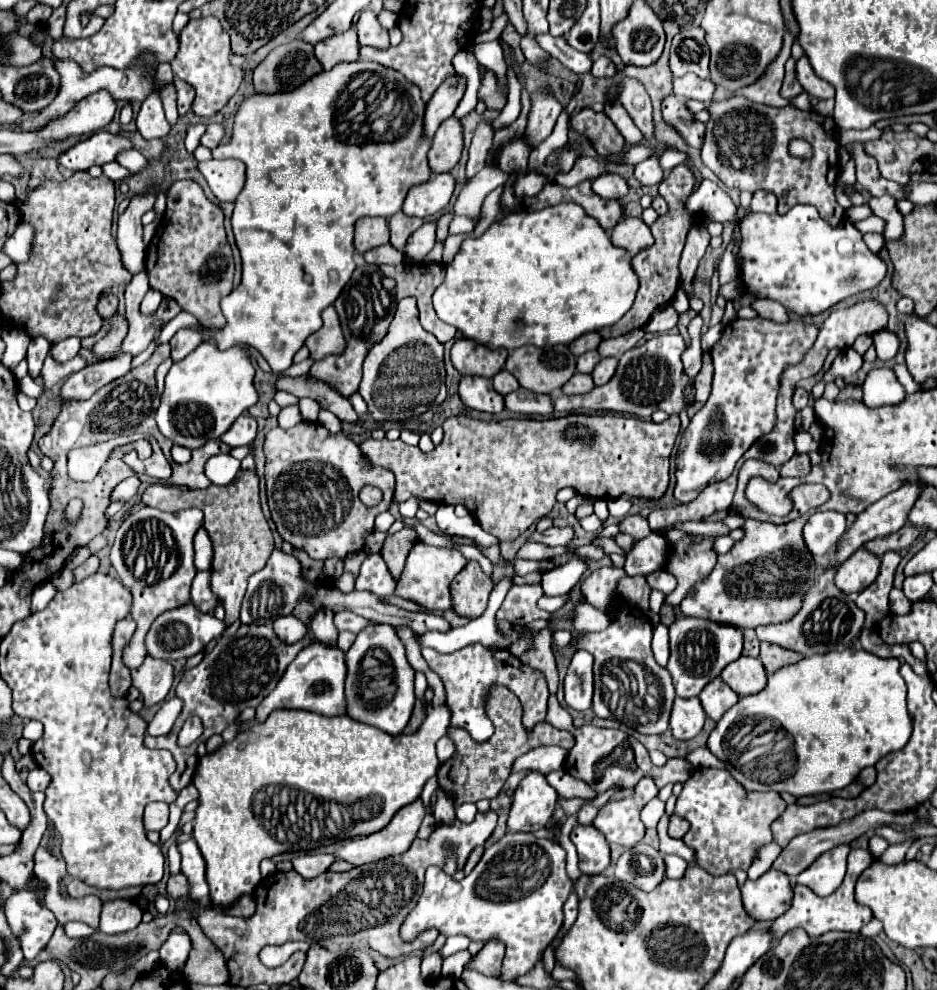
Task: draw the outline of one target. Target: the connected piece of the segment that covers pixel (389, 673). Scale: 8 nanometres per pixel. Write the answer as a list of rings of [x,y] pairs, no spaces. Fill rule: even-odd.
[[[370,624],[346,652],[346,700],[348,716],[376,726],[392,736],[402,734],[414,708],[414,670],[406,662],[406,648],[390,624]]]

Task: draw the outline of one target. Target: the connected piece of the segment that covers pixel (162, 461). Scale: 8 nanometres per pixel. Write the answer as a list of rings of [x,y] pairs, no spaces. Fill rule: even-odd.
[[[148,438],[152,444],[152,456],[148,460],[138,460],[138,472],[150,472],[152,478],[158,480],[168,480],[172,476],[172,468],[170,462],[166,460],[166,456],[162,454],[158,442],[154,438]]]

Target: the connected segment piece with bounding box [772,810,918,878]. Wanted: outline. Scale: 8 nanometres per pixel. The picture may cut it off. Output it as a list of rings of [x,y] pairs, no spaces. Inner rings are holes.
[[[868,810],[868,812],[862,812],[862,814],[858,814],[856,818],[844,820],[844,822],[840,822],[840,824],[836,824],[836,826],[818,828],[818,830],[814,830],[814,832],[806,832],[806,834],[802,834],[802,836],[796,836],[796,838],[782,850],[782,854],[774,860],[772,868],[774,868],[774,870],[780,870],[780,872],[784,872],[784,874],[788,874],[788,876],[792,876],[792,878],[796,878],[796,876],[798,876],[802,870],[806,870],[820,854],[824,854],[826,850],[830,850],[830,848],[834,848],[834,846],[848,844],[848,842],[852,842],[854,838],[862,836],[862,834],[868,832],[868,830],[874,830],[874,828],[880,826],[880,824],[890,824],[890,822],[912,824],[912,822],[916,822],[916,820],[918,820],[918,816],[916,816],[914,812],[896,814],[896,816],[894,816],[894,814],[884,814],[882,810]]]

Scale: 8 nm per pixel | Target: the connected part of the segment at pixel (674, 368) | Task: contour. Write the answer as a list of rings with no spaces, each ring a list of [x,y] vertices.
[[[660,334],[650,340],[646,340],[642,346],[636,346],[620,356],[618,370],[612,376],[612,380],[604,386],[596,386],[588,394],[580,396],[556,396],[554,408],[558,412],[572,412],[578,408],[588,410],[614,410],[624,414],[634,414],[638,418],[650,418],[656,410],[664,410],[668,414],[680,414],[682,410],[688,410],[692,402],[686,400],[686,386],[690,384],[690,378],[684,372],[682,366],[682,352],[686,350],[685,341],[680,334]]]

